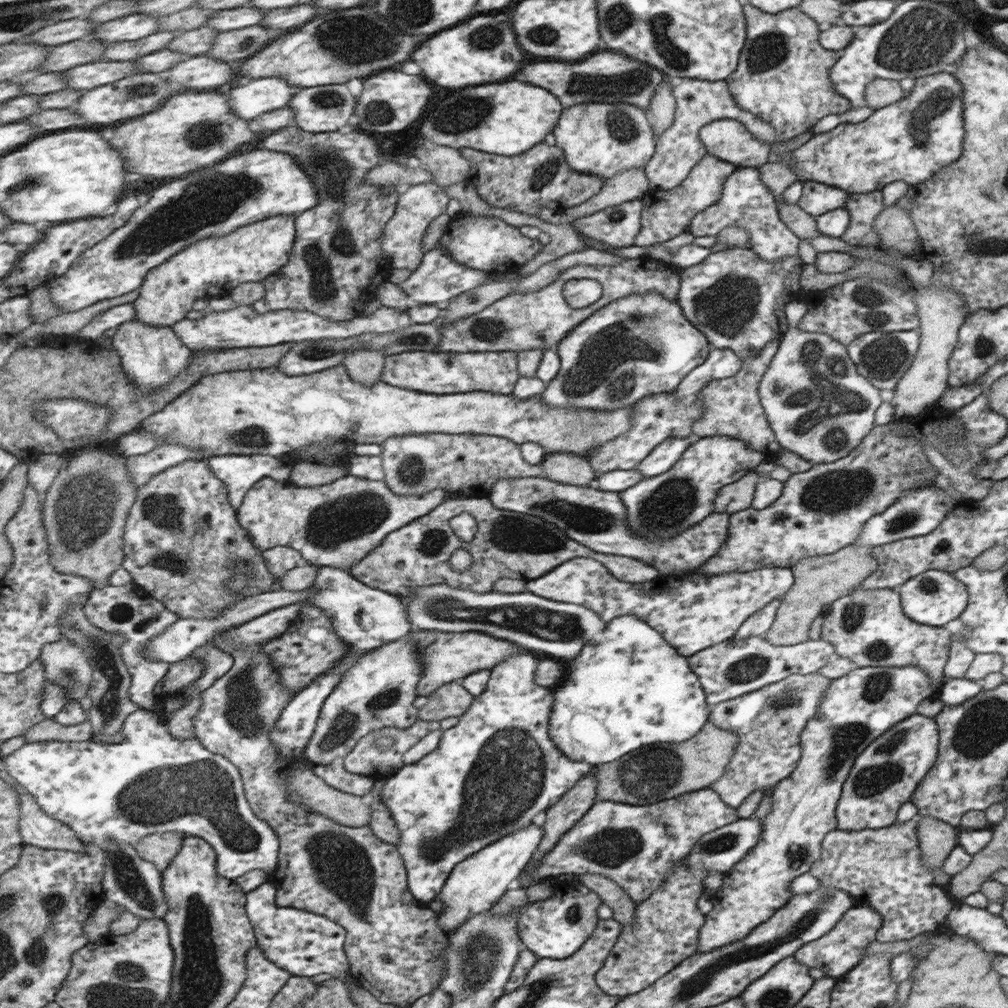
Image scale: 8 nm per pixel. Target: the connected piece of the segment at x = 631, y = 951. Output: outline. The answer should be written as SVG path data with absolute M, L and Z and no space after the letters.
M739 818L702 836L685 861L671 870L665 884L650 898L636 904L637 922L623 925L621 937L597 974L598 987L606 994L618 997L636 994L697 954L705 915L696 903L704 895L705 876L709 870L726 873L732 869L761 841L762 829L764 822L760 819Z

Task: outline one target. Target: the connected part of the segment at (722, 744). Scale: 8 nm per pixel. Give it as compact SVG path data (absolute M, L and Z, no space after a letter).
M707 721L701 732L690 741L642 746L642 750L634 750L634 754L626 754L626 758L620 758L618 762L597 765L595 777L599 785L596 800L646 806L704 789L724 776L737 748L738 737L733 732Z

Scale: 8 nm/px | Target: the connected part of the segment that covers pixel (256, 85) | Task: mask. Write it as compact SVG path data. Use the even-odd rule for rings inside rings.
M258 78L247 82L250 84L228 92L233 112L246 121L288 107L302 89L285 78Z

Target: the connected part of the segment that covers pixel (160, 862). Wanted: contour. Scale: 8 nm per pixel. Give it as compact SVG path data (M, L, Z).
M177 832L156 833L142 839L136 847L146 860L155 862L164 873L177 860L188 836Z

